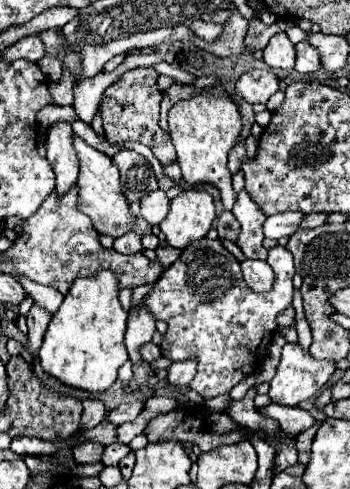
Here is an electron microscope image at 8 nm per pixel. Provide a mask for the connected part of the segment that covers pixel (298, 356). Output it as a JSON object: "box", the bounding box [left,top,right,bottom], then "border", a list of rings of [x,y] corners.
{"box":[270,343,334,405],"border":[[[298,343],[282,347],[282,361],[276,377],[270,381],[270,399],[280,405],[298,405],[316,395],[316,391],[334,373],[334,361],[316,361],[304,353]]]}

